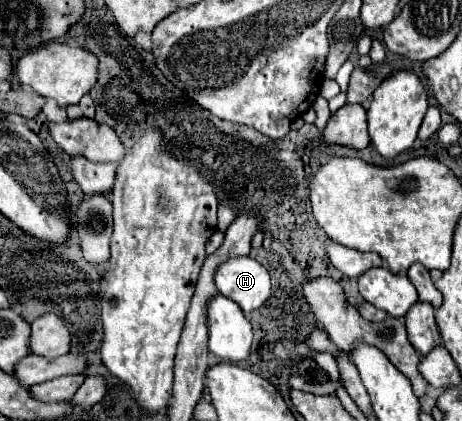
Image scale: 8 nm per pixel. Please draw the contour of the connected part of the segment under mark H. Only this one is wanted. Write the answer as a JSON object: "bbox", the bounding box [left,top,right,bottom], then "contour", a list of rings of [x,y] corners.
{"bbox":[214,256,270,314],"contour":[[[230,256],[214,274],[220,294],[234,300],[244,314],[258,310],[270,298],[270,274],[250,256]]]}

